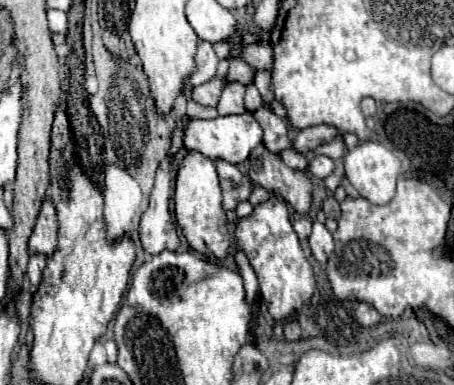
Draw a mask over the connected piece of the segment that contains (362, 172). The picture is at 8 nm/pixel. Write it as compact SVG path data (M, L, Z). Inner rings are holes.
M362 142L358 144L354 150L350 150L344 156L344 168L346 168L346 178L350 180L350 184L360 192L362 198L366 198L368 202L376 204L376 206L384 206L392 200L392 196L396 194L396 180L400 176L400 160L386 150L382 144L378 142Z

